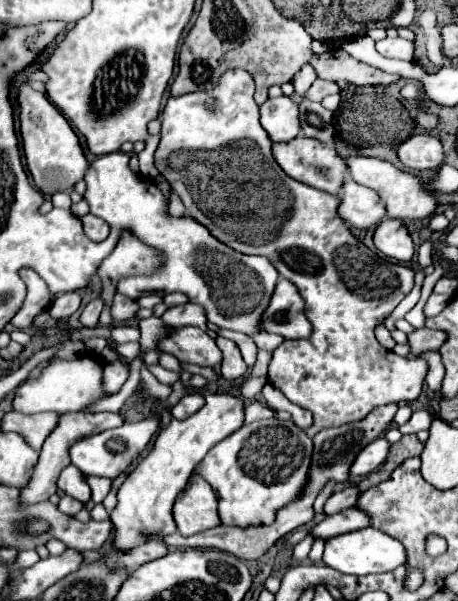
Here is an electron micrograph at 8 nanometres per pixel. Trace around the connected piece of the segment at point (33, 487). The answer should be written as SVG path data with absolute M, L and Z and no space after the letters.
M78 411L78 413L62 413L58 417L56 427L52 429L52 433L46 437L42 453L40 453L40 461L34 469L34 475L30 479L30 483L20 491L20 497L24 503L38 503L38 501L46 501L50 495L56 493L56 481L60 471L66 467L66 457L68 457L68 449L76 439L94 435L94 433L102 433L106 429L114 429L120 427L124 421L118 413L90 413L90 411Z

